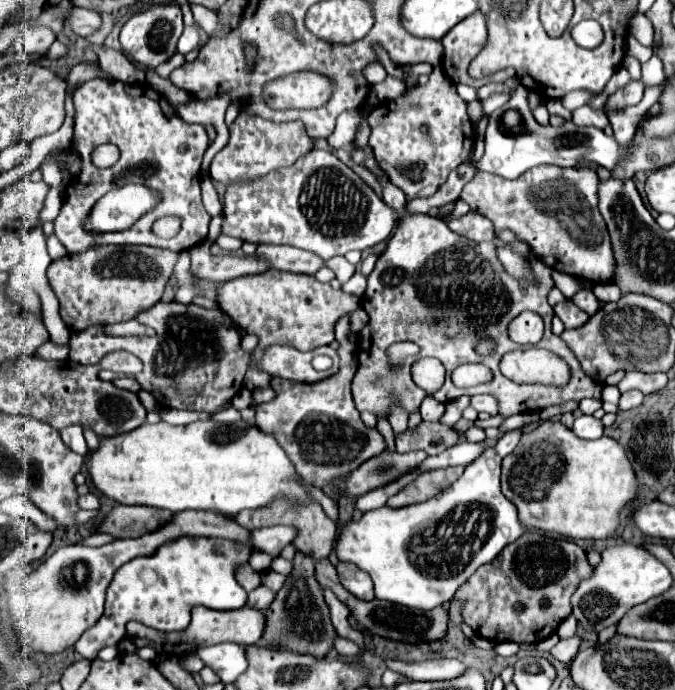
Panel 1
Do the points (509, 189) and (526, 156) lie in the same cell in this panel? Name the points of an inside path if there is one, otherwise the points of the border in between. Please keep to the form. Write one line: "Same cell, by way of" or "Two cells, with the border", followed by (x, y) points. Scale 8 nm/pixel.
Two cells, with the border (475, 173), (489, 172), (490, 174), (497, 174), (507, 179), (516, 179), (522, 176), (524, 172), (543, 165), (554, 165), (560, 168), (588, 166)

